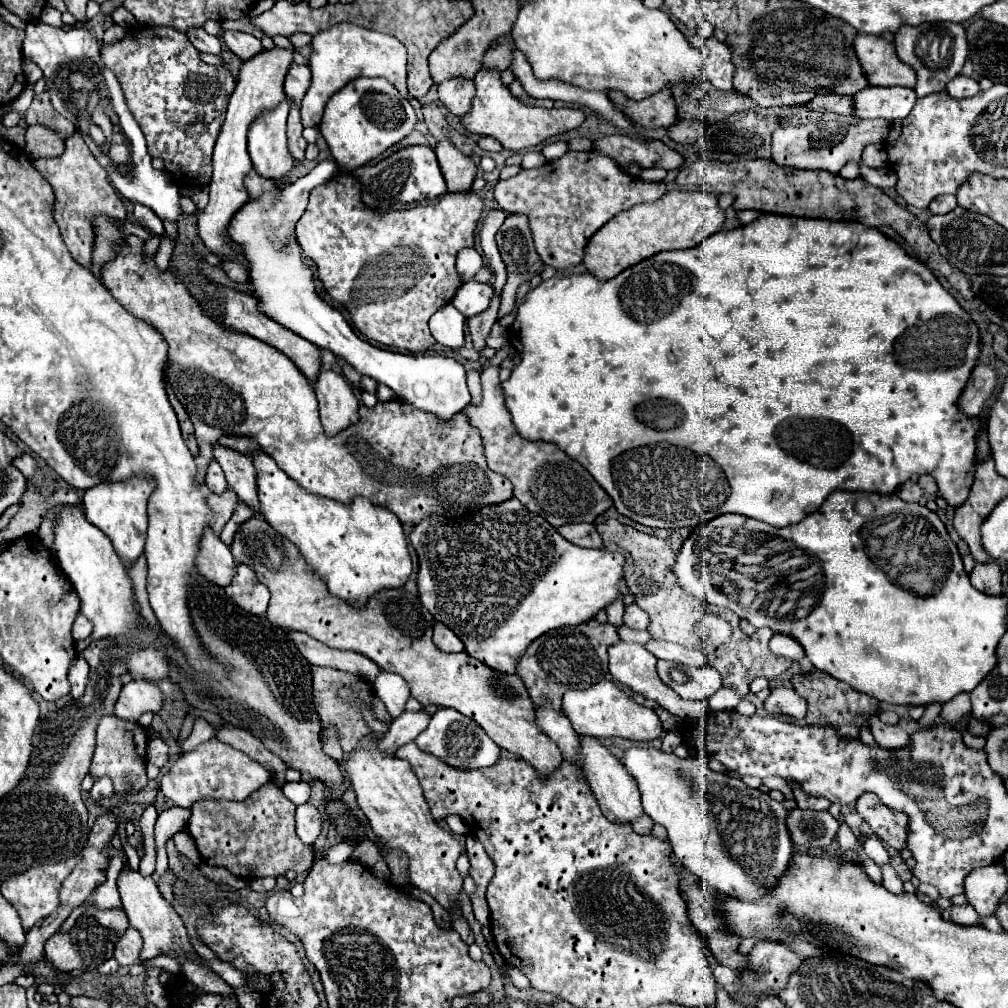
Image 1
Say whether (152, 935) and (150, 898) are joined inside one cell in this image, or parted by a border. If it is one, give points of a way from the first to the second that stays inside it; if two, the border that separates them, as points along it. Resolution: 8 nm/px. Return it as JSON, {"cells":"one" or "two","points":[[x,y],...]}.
{"cells":"one","points":[[162,934]]}

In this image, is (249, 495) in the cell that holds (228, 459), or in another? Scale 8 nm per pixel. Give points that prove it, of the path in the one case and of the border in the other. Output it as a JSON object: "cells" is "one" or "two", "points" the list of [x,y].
{"cells":"one","points":[[248,470]]}

